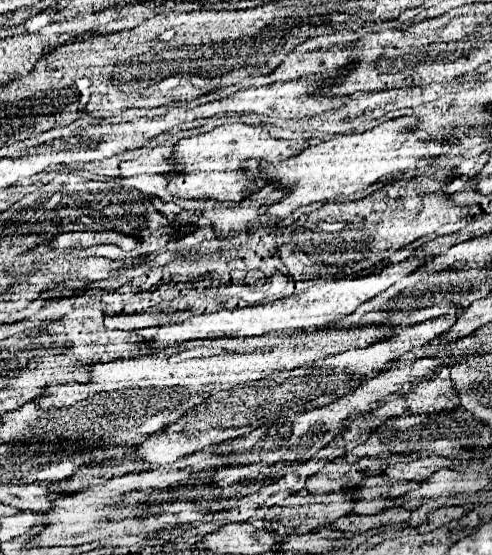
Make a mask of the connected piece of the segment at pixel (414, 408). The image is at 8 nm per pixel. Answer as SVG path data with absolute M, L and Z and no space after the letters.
M439 376L421 384L413 384L411 392L405 394L403 398L407 400L409 412L413 414L441 412L441 410L453 410L461 406L453 382L441 380Z

